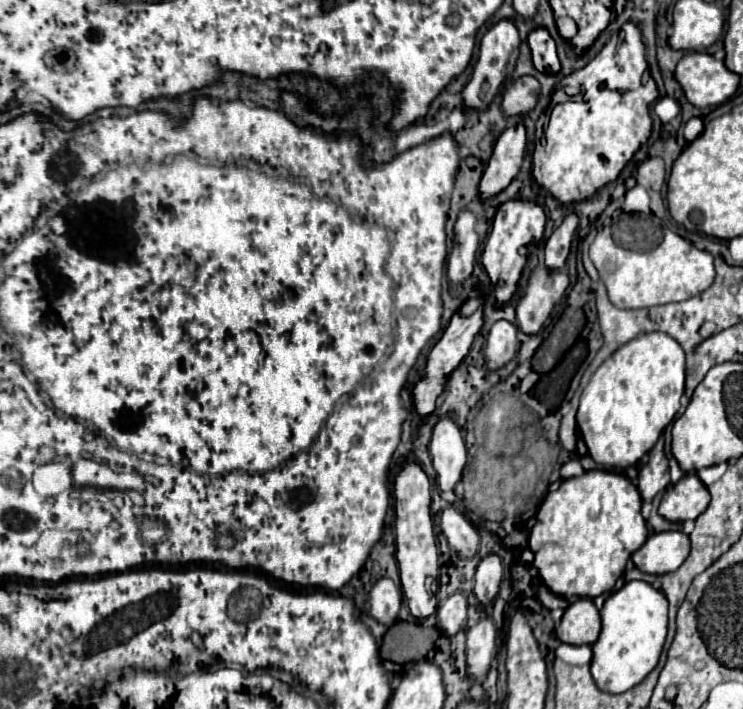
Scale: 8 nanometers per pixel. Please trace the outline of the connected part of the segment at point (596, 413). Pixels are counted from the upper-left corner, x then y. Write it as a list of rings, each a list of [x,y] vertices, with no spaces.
[[[647,332],[639,334],[631,342],[617,348],[591,376],[587,388],[581,394],[581,404],[577,412],[577,426],[581,436],[589,448],[589,456],[603,466],[627,468],[641,460],[647,454],[659,434],[665,430],[667,424],[673,422],[685,388],[685,352],[675,338],[665,332]]]

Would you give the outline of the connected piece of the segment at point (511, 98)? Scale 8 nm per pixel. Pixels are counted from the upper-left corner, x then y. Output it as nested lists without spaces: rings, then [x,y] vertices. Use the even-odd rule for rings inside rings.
[[[523,76],[507,88],[501,108],[505,118],[515,118],[515,116],[525,116],[529,114],[539,98],[539,82],[531,76]]]

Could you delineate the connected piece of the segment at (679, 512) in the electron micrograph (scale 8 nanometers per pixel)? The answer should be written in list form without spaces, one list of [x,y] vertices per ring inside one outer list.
[[[685,474],[677,484],[667,488],[659,514],[669,522],[685,522],[695,520],[707,510],[707,506],[709,492],[705,484],[697,478],[697,474]]]

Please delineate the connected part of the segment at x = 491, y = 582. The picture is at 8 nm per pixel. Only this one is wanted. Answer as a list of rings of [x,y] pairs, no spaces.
[[[487,556],[479,562],[475,572],[475,588],[473,594],[479,602],[479,608],[487,608],[487,604],[495,602],[499,588],[503,582],[503,568],[499,556]]]

